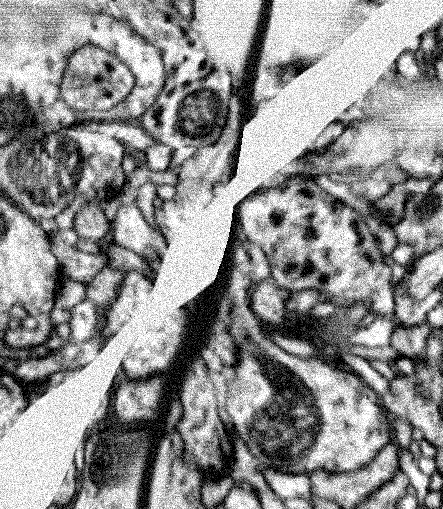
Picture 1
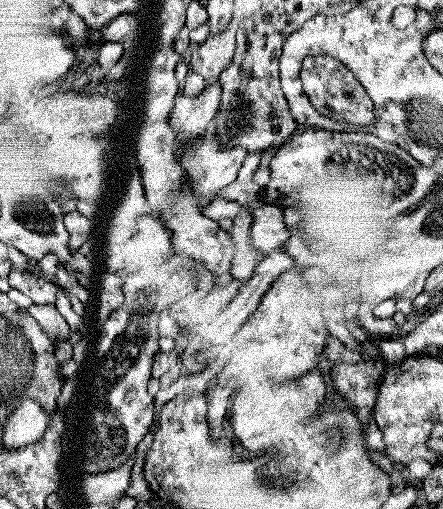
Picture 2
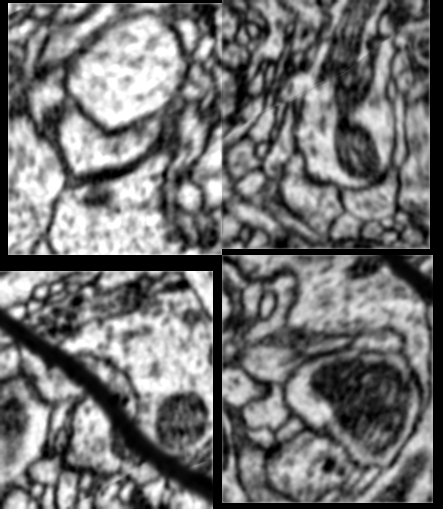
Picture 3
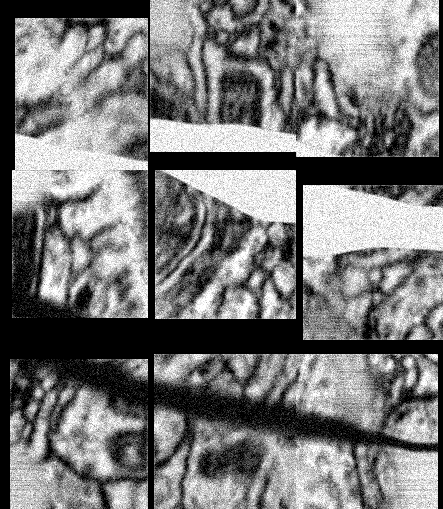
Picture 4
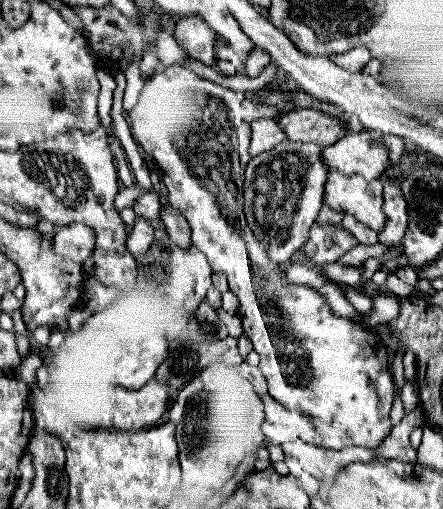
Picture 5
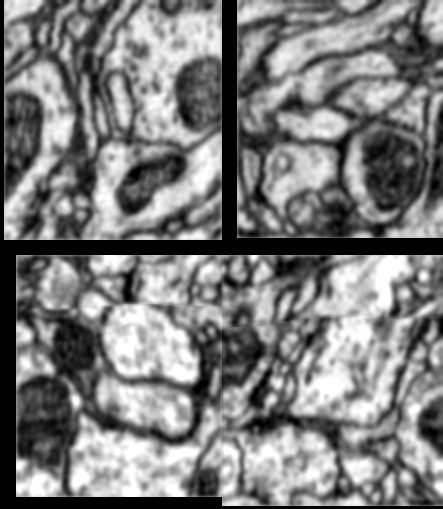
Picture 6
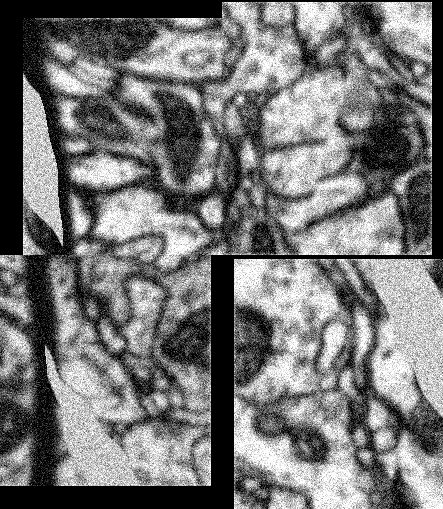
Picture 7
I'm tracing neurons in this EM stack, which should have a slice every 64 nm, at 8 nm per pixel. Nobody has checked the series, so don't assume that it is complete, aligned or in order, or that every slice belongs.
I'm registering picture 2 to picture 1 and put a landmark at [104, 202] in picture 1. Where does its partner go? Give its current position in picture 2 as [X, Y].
[298, 208]

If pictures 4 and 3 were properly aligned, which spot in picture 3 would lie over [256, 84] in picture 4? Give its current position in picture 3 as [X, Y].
[26, 384]

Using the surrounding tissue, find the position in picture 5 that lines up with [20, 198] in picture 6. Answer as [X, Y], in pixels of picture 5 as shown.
[189, 185]

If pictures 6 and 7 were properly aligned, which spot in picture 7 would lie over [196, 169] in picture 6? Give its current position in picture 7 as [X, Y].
[241, 428]

